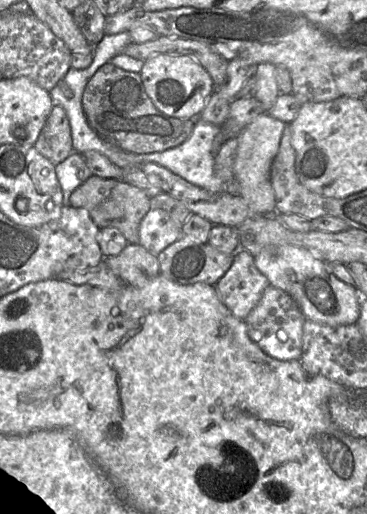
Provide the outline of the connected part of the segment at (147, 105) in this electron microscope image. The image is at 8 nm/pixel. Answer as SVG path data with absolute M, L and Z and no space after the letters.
M110 62L102 65L87 82L82 108L89 126L100 138L135 154L176 147L188 139L194 128L195 119L168 116L155 107L145 92L140 73L123 70Z

